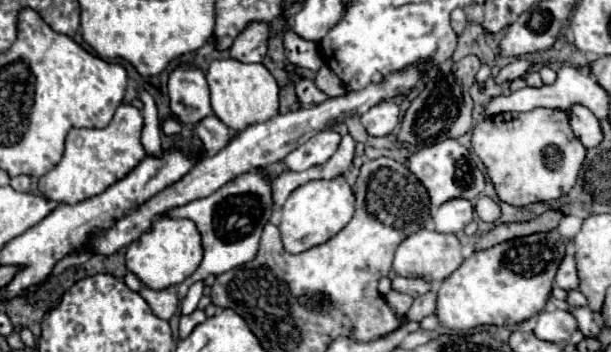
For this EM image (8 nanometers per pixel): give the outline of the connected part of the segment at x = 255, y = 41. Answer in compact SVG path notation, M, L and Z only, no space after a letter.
M251 23L231 45L231 57L243 63L261 63L267 53L269 27L265 23Z

